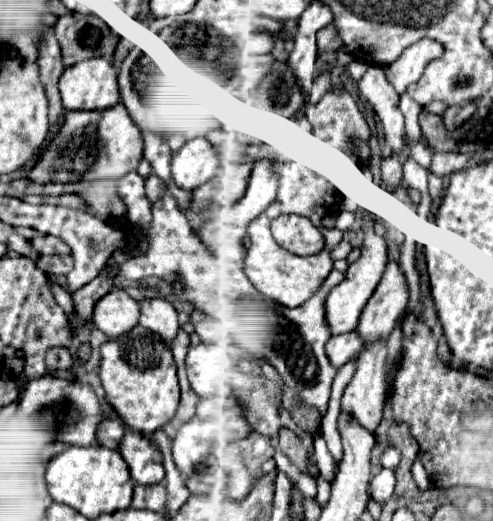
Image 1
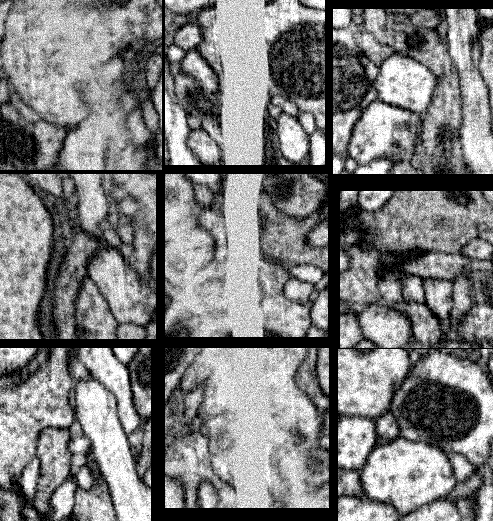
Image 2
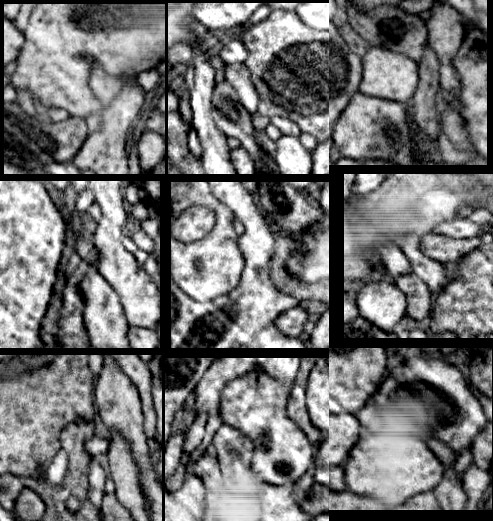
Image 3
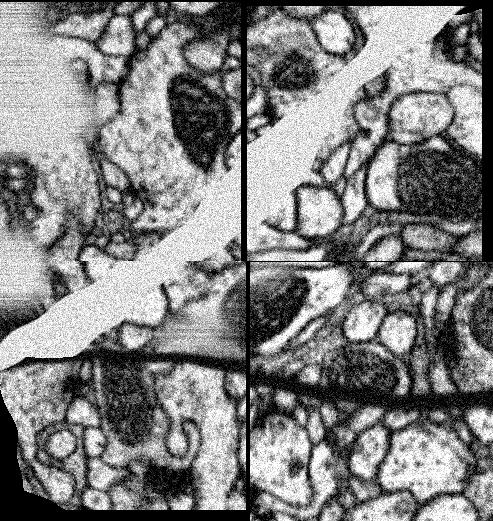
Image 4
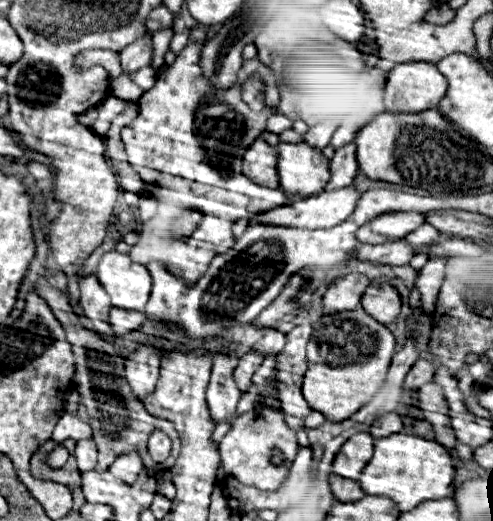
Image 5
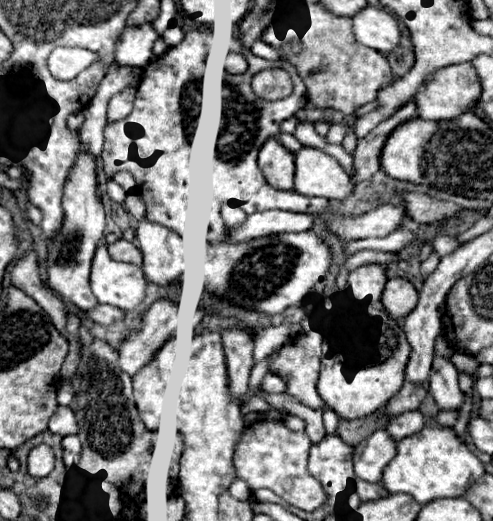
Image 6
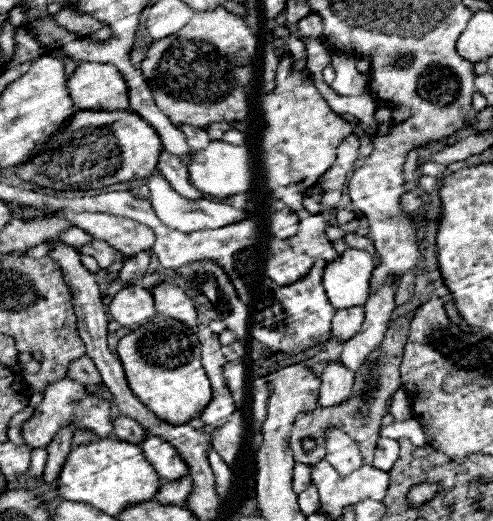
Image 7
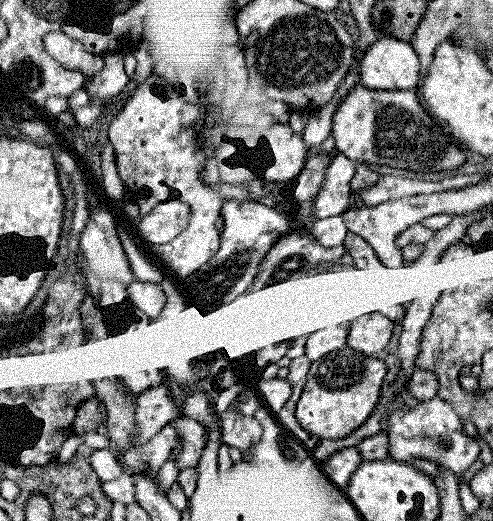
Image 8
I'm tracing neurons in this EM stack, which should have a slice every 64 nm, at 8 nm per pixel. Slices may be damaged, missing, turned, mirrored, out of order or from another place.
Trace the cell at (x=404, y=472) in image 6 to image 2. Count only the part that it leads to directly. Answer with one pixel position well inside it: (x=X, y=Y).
(x=407, y=474)

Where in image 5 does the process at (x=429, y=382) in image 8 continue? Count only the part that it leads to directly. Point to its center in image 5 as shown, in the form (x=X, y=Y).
(x=423, y=372)

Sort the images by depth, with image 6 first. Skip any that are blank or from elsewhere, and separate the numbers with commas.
6, 4, 5, 7, 8, 1, 3, 2

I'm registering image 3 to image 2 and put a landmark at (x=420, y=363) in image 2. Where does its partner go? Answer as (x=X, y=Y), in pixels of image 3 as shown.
(x=398, y=358)

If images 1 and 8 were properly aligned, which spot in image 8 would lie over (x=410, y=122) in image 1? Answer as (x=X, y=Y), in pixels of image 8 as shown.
(x=73, y=119)

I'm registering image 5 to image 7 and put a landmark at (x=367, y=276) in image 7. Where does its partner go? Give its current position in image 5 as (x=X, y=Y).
(x=107, y=278)

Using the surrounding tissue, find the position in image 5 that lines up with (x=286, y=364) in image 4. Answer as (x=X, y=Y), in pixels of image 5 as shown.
(x=270, y=326)

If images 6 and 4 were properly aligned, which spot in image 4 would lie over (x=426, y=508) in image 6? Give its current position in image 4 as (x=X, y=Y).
(x=426, y=505)

